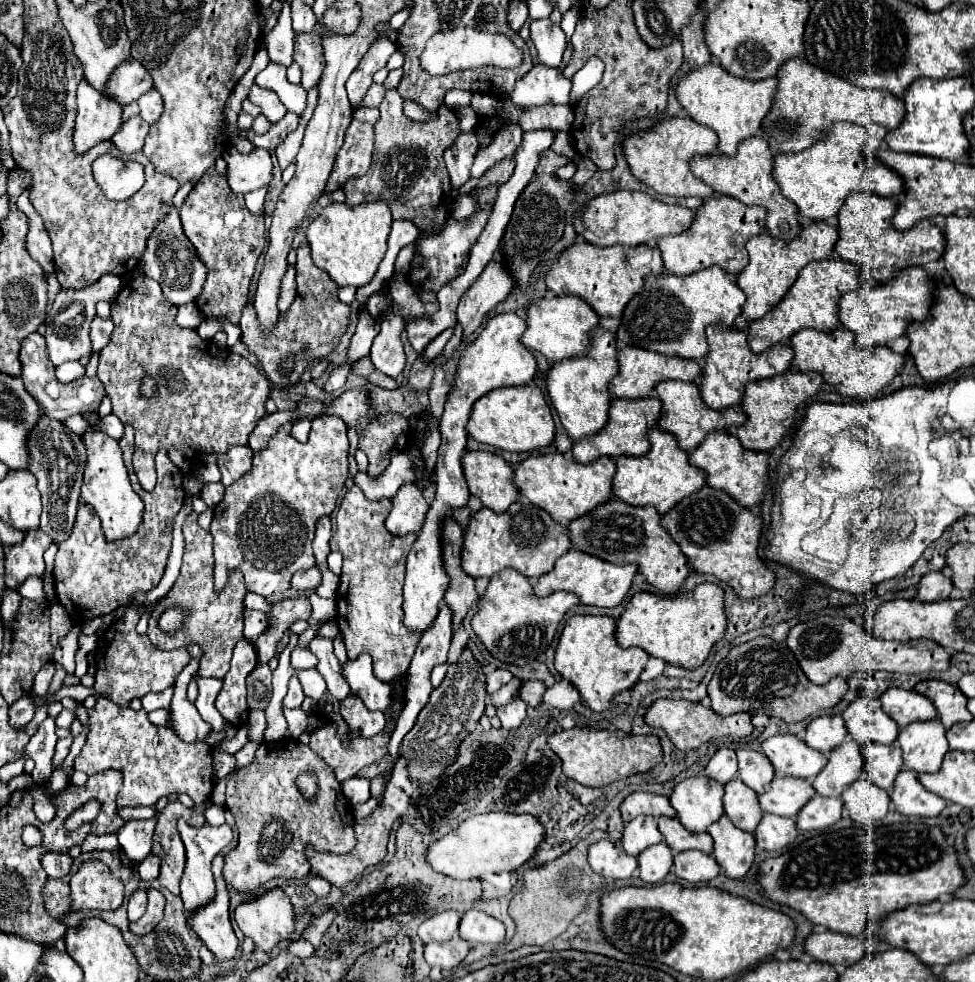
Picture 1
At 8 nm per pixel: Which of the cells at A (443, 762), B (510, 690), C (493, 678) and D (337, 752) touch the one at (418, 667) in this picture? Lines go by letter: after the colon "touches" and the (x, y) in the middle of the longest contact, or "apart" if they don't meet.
A: touches (415, 721)
B: apart
C: apart
D: touches (386, 745)

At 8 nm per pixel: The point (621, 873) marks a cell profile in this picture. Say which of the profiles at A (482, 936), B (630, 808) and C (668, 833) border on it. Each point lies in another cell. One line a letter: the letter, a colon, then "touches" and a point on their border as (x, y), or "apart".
A: apart
B: apart
C: apart

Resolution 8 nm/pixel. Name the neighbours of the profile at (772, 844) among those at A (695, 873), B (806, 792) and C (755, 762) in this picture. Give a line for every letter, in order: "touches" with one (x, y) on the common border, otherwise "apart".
A: apart
B: touches (778, 815)
C: apart

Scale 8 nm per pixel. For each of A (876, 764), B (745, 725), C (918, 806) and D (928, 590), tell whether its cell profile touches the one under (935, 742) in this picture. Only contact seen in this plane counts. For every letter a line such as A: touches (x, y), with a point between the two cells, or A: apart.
A: touches (902, 753)
B: apart
C: touches (911, 770)
D: apart

